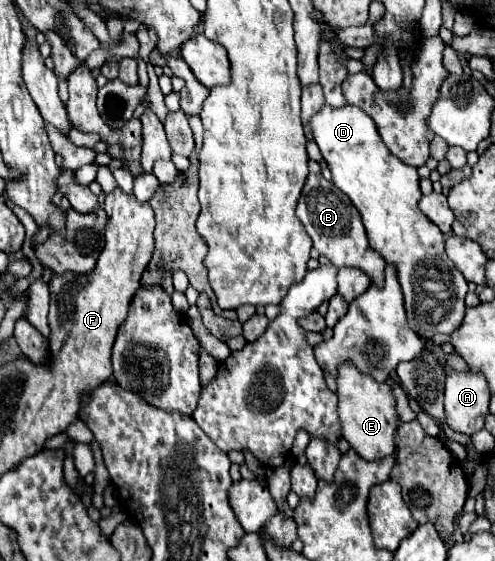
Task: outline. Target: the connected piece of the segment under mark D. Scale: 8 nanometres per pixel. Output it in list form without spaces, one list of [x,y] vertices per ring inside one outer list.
[[[323,105],[313,117],[311,129],[333,173],[333,185],[347,193],[351,203],[359,209],[371,247],[397,269],[409,327],[421,339],[431,339],[435,333],[453,333],[465,315],[467,281],[463,273],[455,269],[453,261],[449,261],[441,229],[417,207],[421,199],[417,169],[403,165],[401,159],[389,153],[373,119],[359,107],[345,105],[333,109]]]

